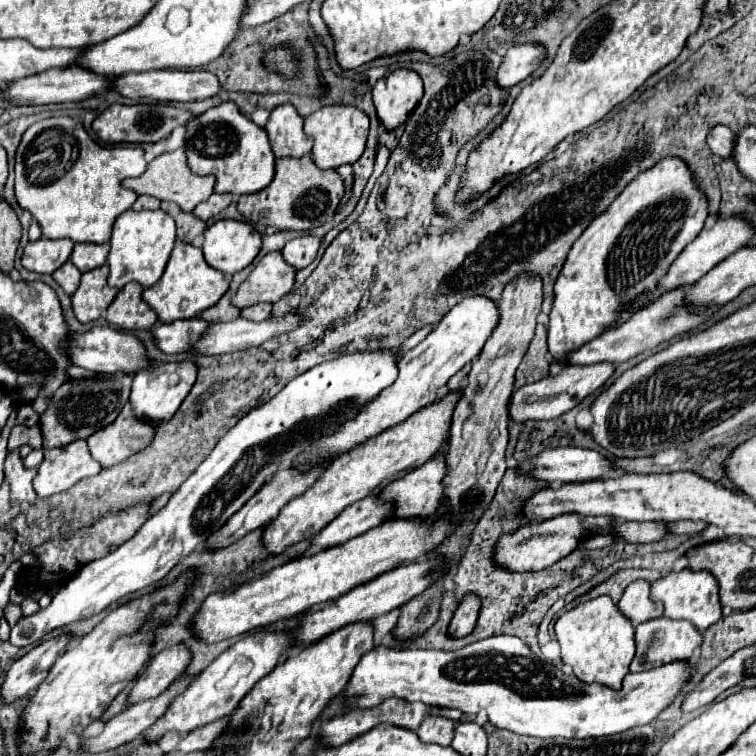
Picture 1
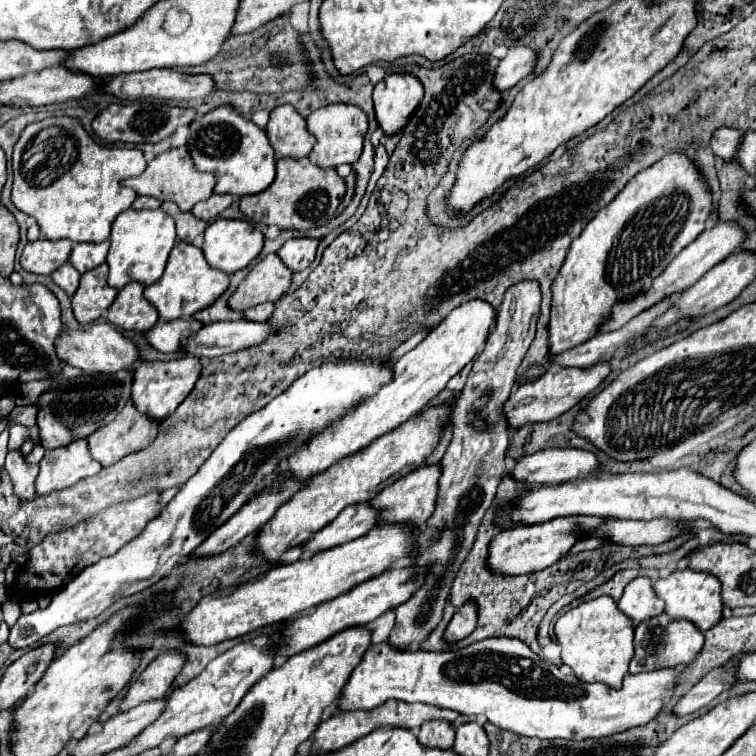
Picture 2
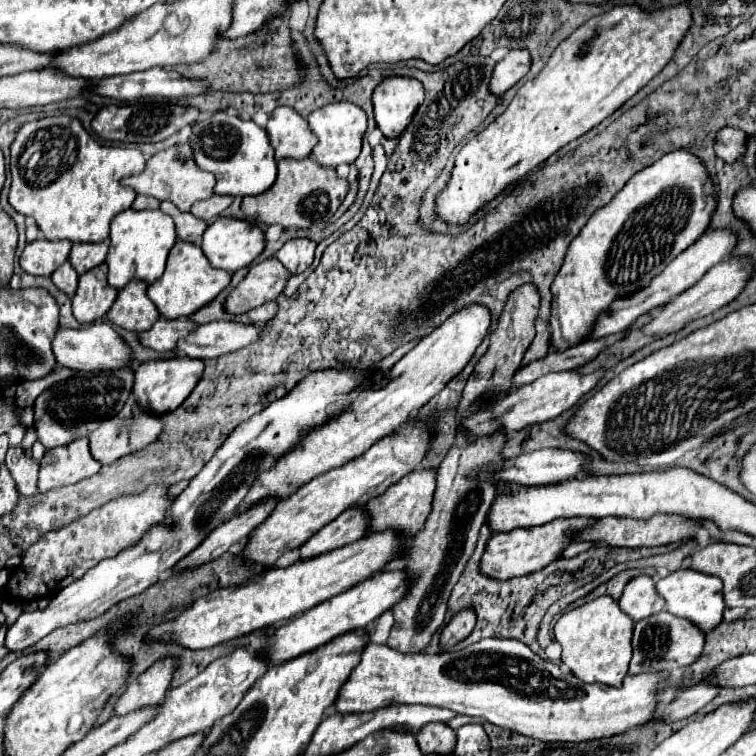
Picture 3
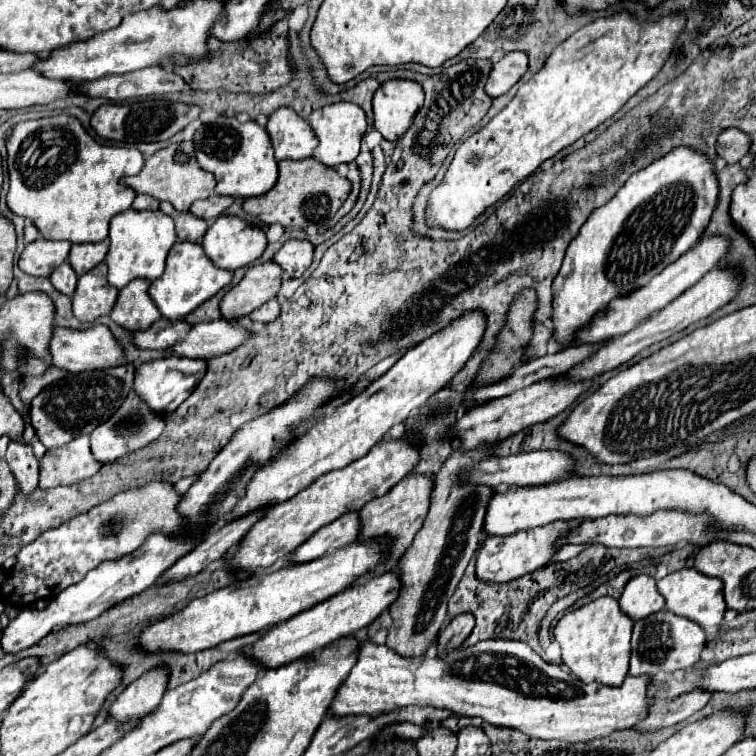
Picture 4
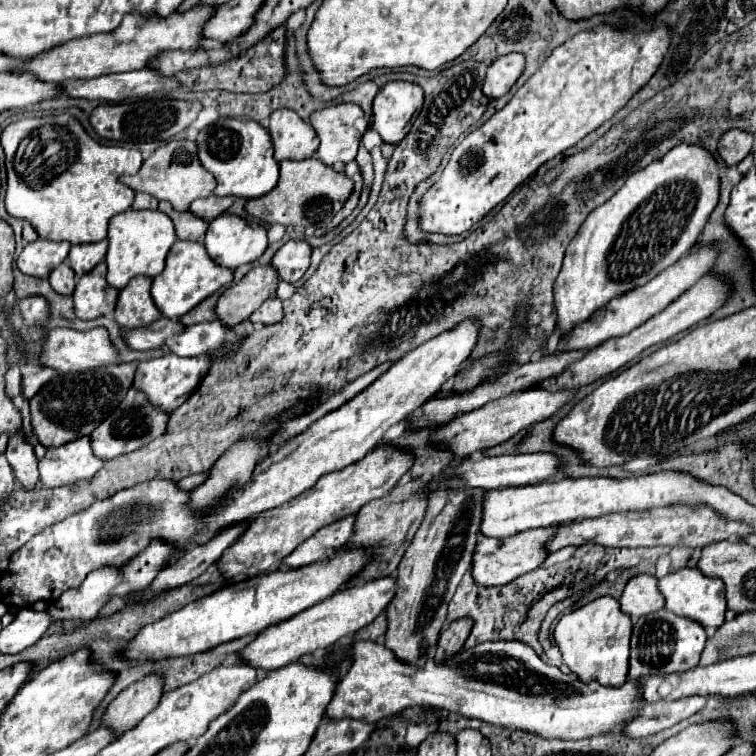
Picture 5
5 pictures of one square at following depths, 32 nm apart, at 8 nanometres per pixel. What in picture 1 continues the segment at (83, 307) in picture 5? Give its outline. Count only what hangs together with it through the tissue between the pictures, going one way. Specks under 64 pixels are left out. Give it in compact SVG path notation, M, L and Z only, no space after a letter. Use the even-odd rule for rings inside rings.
M106 264L82 274L82 282L72 296L74 314L82 324L90 324L98 320L102 312L110 306L110 302L116 298L118 288L110 288L106 284L106 278L108 278Z

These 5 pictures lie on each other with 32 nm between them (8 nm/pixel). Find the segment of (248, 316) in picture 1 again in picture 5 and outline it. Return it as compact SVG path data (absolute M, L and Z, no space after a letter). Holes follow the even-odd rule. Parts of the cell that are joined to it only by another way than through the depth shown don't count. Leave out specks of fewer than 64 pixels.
M274 296L270 300L266 300L252 316L250 320L252 322L258 322L258 324L274 324L282 318L282 302Z

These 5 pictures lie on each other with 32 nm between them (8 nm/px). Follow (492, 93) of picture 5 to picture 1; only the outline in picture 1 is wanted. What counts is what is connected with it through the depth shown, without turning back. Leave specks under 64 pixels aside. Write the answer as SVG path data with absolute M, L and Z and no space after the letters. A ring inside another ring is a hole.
M520 44L520 46L512 46L508 48L504 62L498 70L498 86L502 88L512 88L514 84L522 82L524 78L528 78L530 74L534 74L540 64L544 62L544 48L540 48L540 44Z

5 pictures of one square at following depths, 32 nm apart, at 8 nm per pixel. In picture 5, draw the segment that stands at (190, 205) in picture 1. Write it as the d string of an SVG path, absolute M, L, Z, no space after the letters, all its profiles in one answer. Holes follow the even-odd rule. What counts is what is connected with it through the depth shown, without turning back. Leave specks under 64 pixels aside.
M190 140L168 142L166 146L158 148L148 160L144 160L138 174L122 176L120 182L130 186L134 192L140 192L140 194L136 194L136 200L132 204L134 210L158 210L158 200L168 200L180 212L188 210L188 206L196 198L208 198L216 186L214 176L200 166L198 156L196 156L196 144ZM142 192L146 192L146 194L142 194Z

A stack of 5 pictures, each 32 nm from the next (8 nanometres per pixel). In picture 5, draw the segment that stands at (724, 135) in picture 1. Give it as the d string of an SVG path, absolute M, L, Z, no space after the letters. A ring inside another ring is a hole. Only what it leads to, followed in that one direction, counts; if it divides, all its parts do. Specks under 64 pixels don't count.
M728 130L726 136L718 140L718 156L726 162L726 166L734 166L750 152L752 142L752 134L744 130Z

